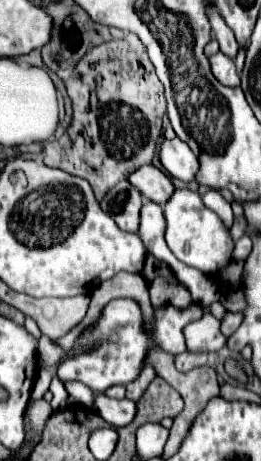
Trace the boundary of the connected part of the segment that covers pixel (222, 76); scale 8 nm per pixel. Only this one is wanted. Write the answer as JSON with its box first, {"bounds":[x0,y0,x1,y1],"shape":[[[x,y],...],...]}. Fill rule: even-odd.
{"bounds":[210,52,240,88],"shape":[[[218,52],[218,54],[214,54],[214,56],[210,58],[210,70],[212,70],[212,74],[216,76],[216,80],[218,80],[220,84],[230,86],[230,88],[240,86],[240,78],[238,78],[238,74],[236,74],[234,60],[228,58],[228,56],[224,56],[222,52]]]}

